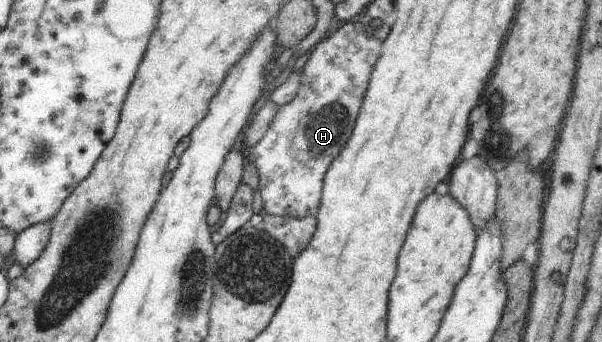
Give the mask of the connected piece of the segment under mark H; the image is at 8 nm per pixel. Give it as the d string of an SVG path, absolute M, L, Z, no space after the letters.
M358 20L340 23L340 26L333 32L330 37L326 37L323 41L313 46L307 53L306 57L302 60L303 75L301 77L301 87L295 95L295 99L291 103L287 103L279 108L277 115L273 119L273 123L269 125L267 132L263 135L263 139L259 141L255 146L245 153L245 157L248 163L253 163L257 174L259 175L259 193L263 198L263 209L271 216L288 216L288 217L315 217L319 210L319 201L321 201L323 183L325 175L329 170L329 165L335 160L335 157L341 153L345 143L349 141L351 133L353 133L353 125L355 125L355 119L357 119L357 113L361 110L362 101L365 96L365 91L368 87L369 77L371 76L373 65L375 61L381 56L383 50L382 42L373 36L366 34L366 27L362 25Z

